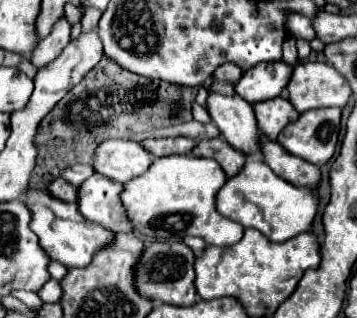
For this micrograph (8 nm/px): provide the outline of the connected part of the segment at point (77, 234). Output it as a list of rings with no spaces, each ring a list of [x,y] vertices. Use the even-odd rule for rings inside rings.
[[[37,190],[37,192],[27,192],[27,206],[33,212],[33,222],[31,222],[31,230],[39,236],[41,246],[45,252],[49,252],[49,256],[65,266],[71,268],[83,268],[89,266],[89,262],[93,262],[93,256],[111,246],[115,234],[107,228],[103,228],[101,224],[89,222],[81,216],[81,212],[77,210],[75,202],[61,202],[55,200],[53,196],[49,196],[45,190]]]

